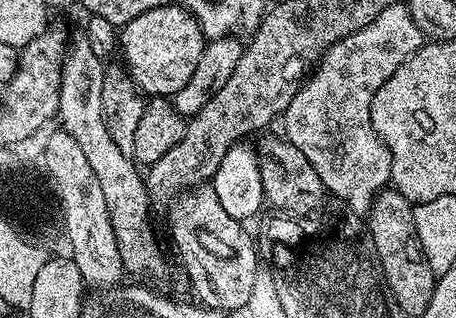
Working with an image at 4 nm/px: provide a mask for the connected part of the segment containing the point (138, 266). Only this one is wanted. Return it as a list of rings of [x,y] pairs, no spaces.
[[[72,36],[63,59],[57,121],[66,133],[77,139],[85,159],[89,159],[89,167],[93,167],[93,175],[97,175],[97,183],[101,183],[101,191],[105,191],[105,203],[109,207],[109,219],[113,223],[113,235],[117,239],[117,251],[121,251],[124,270],[130,276],[132,273],[135,279],[163,277],[167,273],[167,261],[151,226],[153,206],[147,194],[147,182],[136,162],[117,147],[107,126],[103,110],[104,72],[104,62],[93,55],[87,36]]]

